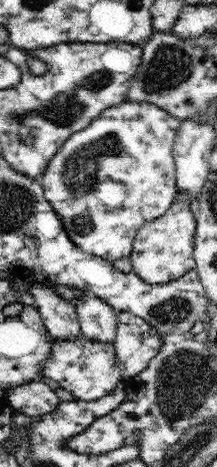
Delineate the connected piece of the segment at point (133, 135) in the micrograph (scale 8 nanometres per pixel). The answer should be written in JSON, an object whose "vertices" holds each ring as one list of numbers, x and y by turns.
{"vertices":[[124,100,107,108,84,130,70,135,39,178,44,196,63,222,68,238,84,252,114,262,130,256,139,228,162,216,176,198,173,144,181,120,148,102]]}

